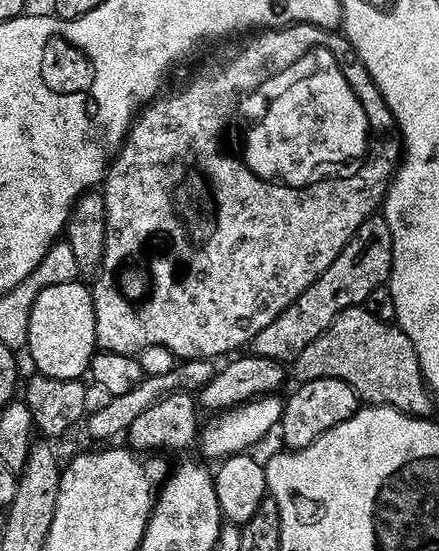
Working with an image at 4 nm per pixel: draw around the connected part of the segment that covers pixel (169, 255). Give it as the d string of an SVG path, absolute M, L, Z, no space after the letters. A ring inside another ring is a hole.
M200 88L200 92L196 92L196 96L188 96L188 100L183 100L179 94L173 95L172 100L164 99L157 99L140 113L132 127L127 143L120 149L119 157L113 161L102 185L102 195L108 207L108 249L104 255L104 263L98 272L100 281L94 284L96 343L103 351L130 356L145 348L158 346L156 332L164 332L164 336L160 336L160 340L164 340L162 346L173 350L177 357L183 358L185 361L215 361L216 356L224 356L227 352L236 354L247 349L258 333L266 330L266 326L270 326L270 322L278 319L290 306L294 306L294 302L298 302L298 298L302 298L302 294L306 294L306 290L310 290L310 286L314 286L314 282L318 282L318 278L322 278L322 274L326 274L326 270L330 270L330 266L334 266L334 262L340 257L342 250L346 250L346 246L358 234L361 226L371 216L377 215L381 211L384 201L388 199L388 190L397 174L397 170L391 167L391 156L395 156L395 153L390 150L381 160L375 160L375 154L372 154L366 160L364 176L356 175L355 180L348 180L348 183L323 184L323 186L306 189L270 186L267 181L252 179L252 176L249 176L248 172L240 167L240 164L234 164L232 160L224 160L224 156L216 156L216 132L220 132L220 124L223 123L222 117L224 117L224 100L220 100L220 96L216 96L216 88ZM148 136L192 136L192 140L148 140ZM140 148L148 148L148 152L144 152L144 156L148 156L148 160L160 160L160 164L176 164L176 168L180 168L180 164L184 164L184 160L188 160L188 156L192 156L192 152L196 152L196 156L200 156L200 160L204 160L204 164L208 164L208 172L212 172L212 176L216 176L216 184L220 184L220 236L216 236L216 240L212 240L212 244L208 244L208 248L204 248L204 252L192 252L192 248L188 248L188 240L184 240L184 232L180 232L180 224L176 224L176 212L172 212L172 180L176 180L176 172L140 172ZM122 180L128 180L128 184L144 184L144 180L152 180L152 184L156 184L156 180L168 180L168 184L164 184L164 188L124 188L124 192L128 192L128 196L164 196L164 200L128 200L128 204L120 204ZM144 248L160 248L160 260L156 260L156 252L152 252L152 256L144 256ZM128 256L132 256L132 260L148 260L148 264L152 264L152 268L156 268L156 264L160 264L160 280L156 280L156 300L152 300L152 312L148 312L148 280L140 280L140 284L136 284L136 280L132 280L133 271L128 272L128 268L120 268L120 264L132 264L132 260L128 260Z

